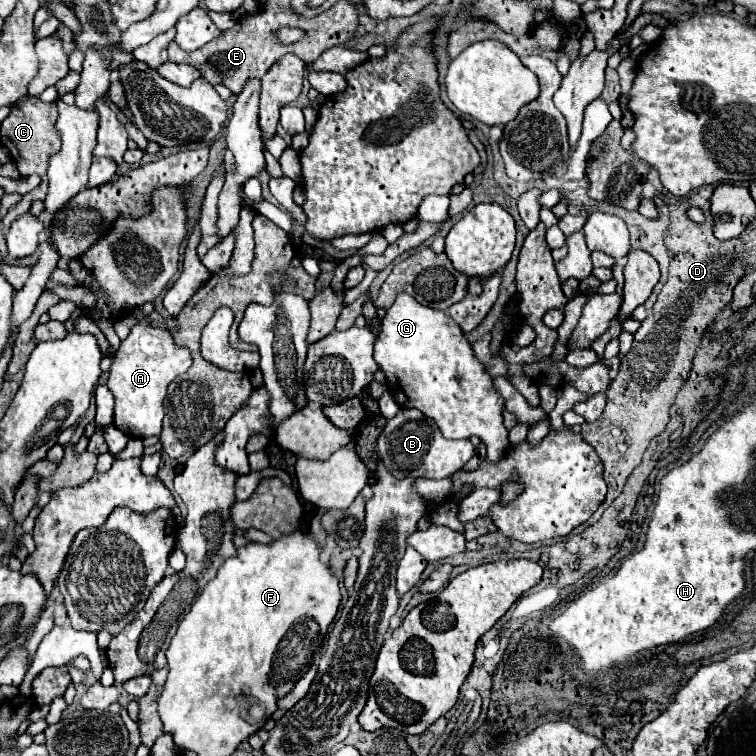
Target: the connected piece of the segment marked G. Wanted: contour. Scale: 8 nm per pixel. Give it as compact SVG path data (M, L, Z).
M399 294L393 306L381 320L381 332L375 342L375 362L387 376L387 388L401 408L417 408L425 416L433 418L445 438L469 438L479 436L487 449L487 460L497 464L509 448L507 428L503 426L503 398L493 388L491 376L485 372L483 364L475 358L471 344L463 336L461 328L441 310L419 304L409 294Z

